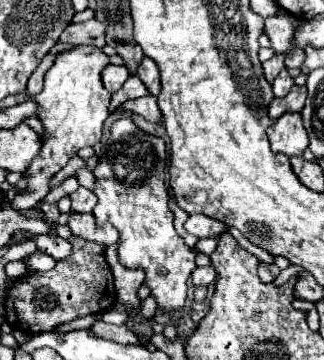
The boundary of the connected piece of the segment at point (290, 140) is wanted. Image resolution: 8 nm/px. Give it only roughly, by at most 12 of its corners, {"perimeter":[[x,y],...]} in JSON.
{"perimeter":[[300,114],[280,116],[268,138],[274,154],[302,156],[308,134]]}

